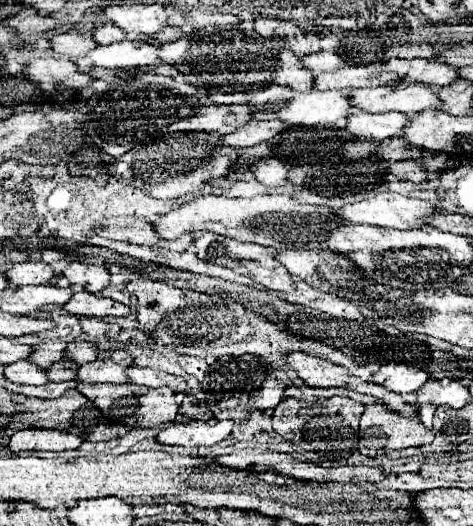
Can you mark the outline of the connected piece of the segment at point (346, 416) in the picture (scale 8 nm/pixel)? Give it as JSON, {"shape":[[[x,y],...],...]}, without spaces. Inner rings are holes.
{"shape":[[[333,396],[317,404],[297,398],[283,398],[279,406],[273,410],[273,430],[285,440],[299,444],[303,450],[319,452],[321,456],[329,458],[333,466],[351,466],[353,458],[357,458],[357,462],[361,464],[363,458],[359,458],[357,442],[359,442],[359,418],[363,410],[365,410],[363,404],[345,396]]]}

